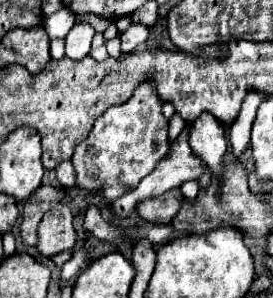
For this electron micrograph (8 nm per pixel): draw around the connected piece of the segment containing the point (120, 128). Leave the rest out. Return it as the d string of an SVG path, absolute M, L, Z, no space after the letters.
M139 85L131 101L109 107L95 127L87 135L87 141L81 141L75 147L71 163L75 167L75 185L87 193L105 197L107 203L113 203L127 191L135 189L139 181L149 175L155 165L165 157L167 143L167 119L161 113L161 101L153 85Z

